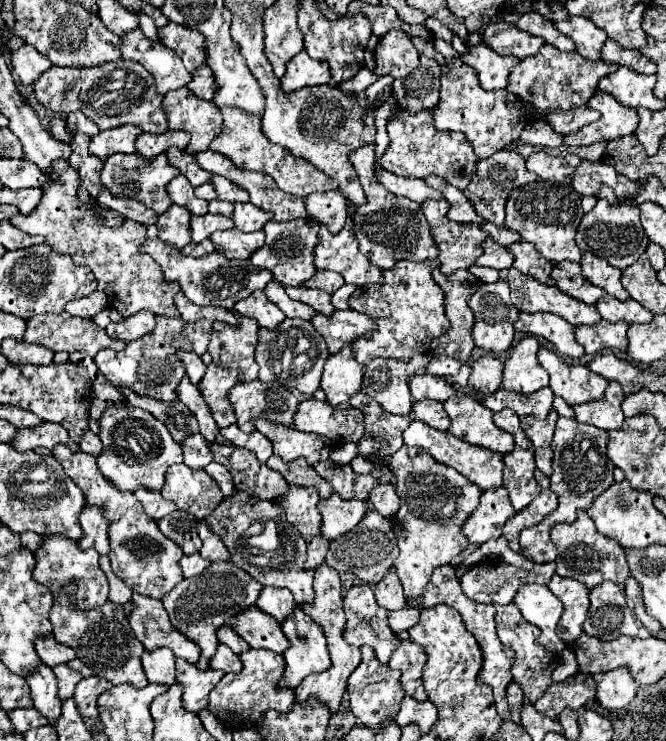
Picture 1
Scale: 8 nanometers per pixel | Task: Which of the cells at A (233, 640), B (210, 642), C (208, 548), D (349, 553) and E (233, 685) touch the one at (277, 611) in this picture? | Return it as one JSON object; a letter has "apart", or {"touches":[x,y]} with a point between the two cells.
{"A":"apart","B":{"touches":[258,595]},"C":"apart","D":"apart","E":"apart"}

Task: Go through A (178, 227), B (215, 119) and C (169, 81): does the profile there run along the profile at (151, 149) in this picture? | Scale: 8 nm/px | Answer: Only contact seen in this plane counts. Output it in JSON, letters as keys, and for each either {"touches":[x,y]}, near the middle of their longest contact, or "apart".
{"A":"apart","B":{"touches":[184,130]},"C":"apart"}

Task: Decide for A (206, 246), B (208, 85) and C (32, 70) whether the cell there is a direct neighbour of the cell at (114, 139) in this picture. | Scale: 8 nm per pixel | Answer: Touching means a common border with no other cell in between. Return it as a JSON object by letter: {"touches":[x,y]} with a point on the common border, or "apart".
{"A":"apart","B":"apart","C":"apart"}

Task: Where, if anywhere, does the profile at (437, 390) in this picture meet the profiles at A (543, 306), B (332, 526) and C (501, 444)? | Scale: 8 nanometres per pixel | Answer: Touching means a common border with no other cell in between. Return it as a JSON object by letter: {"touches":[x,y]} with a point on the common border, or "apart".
{"A":"apart","B":"apart","C":{"touches":[450,397]}}

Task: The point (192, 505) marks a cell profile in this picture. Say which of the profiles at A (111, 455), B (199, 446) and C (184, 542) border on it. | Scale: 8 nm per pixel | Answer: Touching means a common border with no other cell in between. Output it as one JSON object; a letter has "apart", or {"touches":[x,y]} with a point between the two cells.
{"A":{"touches":[165,473]},"B":{"touches":[192,468]},"C":{"touches":[187,512]}}

